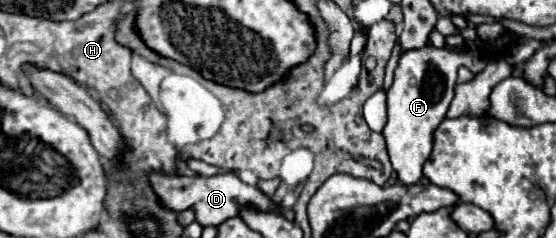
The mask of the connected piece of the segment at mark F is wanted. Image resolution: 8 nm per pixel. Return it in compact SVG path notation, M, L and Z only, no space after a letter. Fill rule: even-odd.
M424 46L420 50L410 50L400 56L398 68L394 72L394 84L386 92L388 104L388 124L384 126L384 138L390 154L390 162L398 174L400 184L412 186L422 180L422 168L432 152L434 130L442 124L448 106L454 98L456 86L456 70L460 66L470 68L474 74L480 74L488 58L484 54L474 52L450 52L438 50L434 46Z

